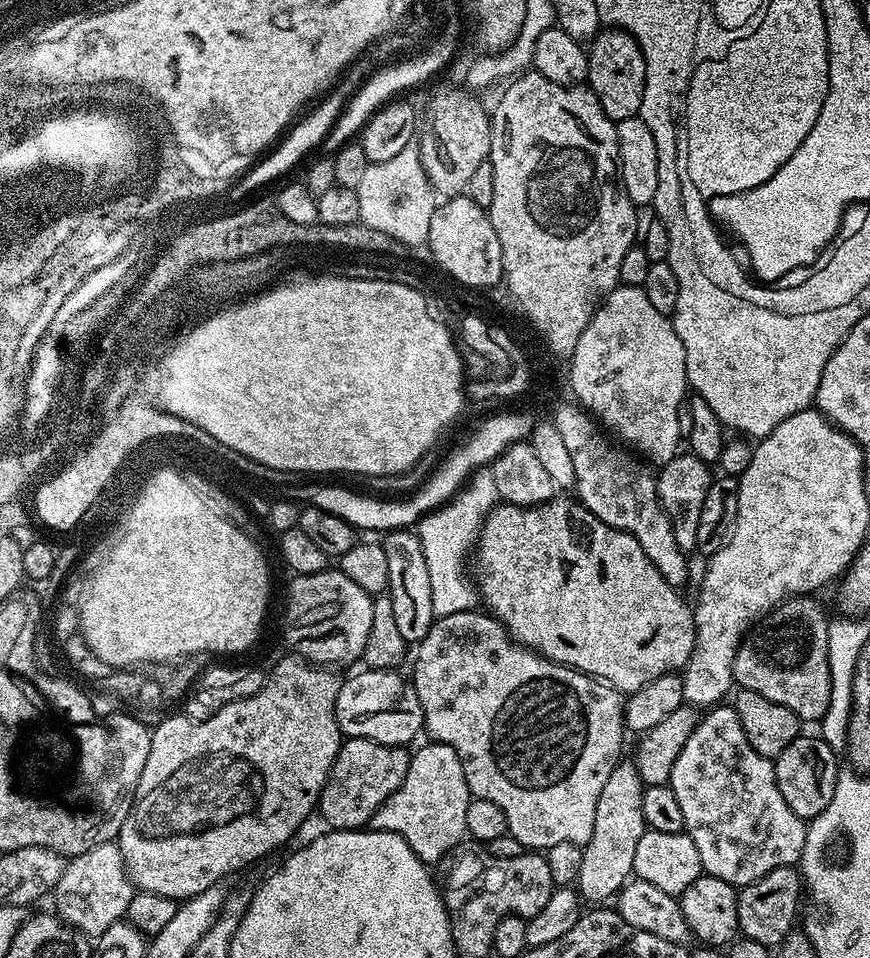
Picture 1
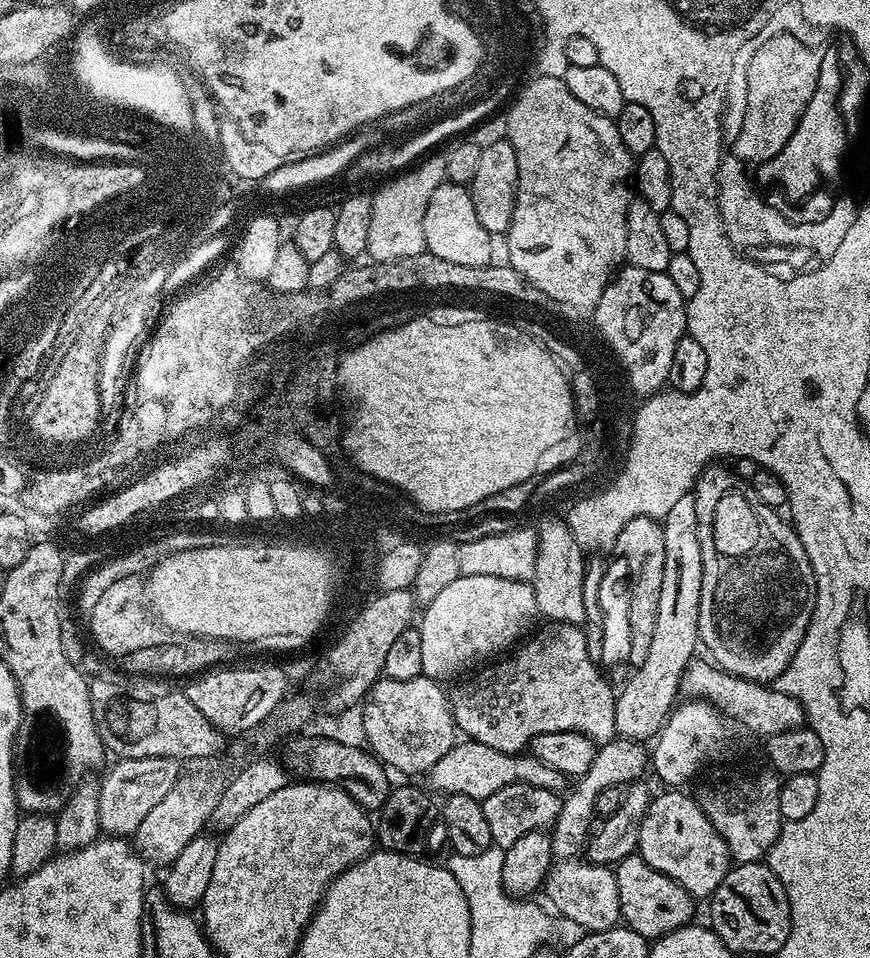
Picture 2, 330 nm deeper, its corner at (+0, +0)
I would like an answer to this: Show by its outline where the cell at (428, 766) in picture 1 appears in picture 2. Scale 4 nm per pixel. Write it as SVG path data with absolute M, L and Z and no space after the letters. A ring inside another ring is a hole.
M461 739L453 744L438 762L434 762L430 773L432 784L438 791L448 796L466 794L478 801L491 800L503 788L511 784L529 784L532 790L540 789L557 794L565 791L566 778L554 766L546 766L537 756L531 754L517 754L514 752L499 752L494 746L486 746L477 740Z

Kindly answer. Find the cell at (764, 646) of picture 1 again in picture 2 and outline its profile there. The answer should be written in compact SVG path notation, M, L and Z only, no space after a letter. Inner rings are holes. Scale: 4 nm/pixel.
M709 466L701 472L696 480L694 489L694 506L698 510L698 542L702 542L702 602L698 610L698 630L700 631L700 644L709 652L707 655L714 661L715 667L737 676L739 680L747 680L753 684L768 684L775 682L790 666L806 630L810 626L812 611L816 605L816 579L814 570L810 566L810 558L806 558L806 550L798 538L795 528L787 519L780 517L777 509L761 504L759 500L750 495L747 487L740 488L734 477L728 476L724 466Z

